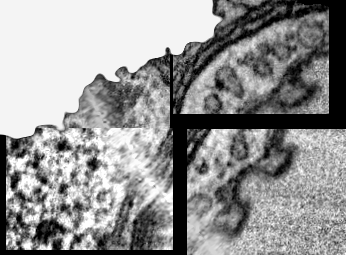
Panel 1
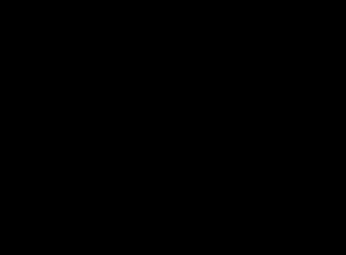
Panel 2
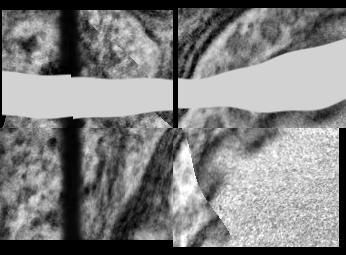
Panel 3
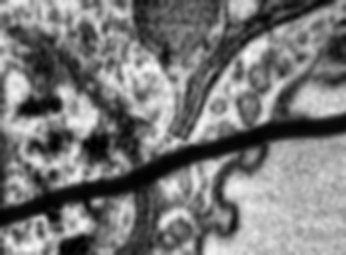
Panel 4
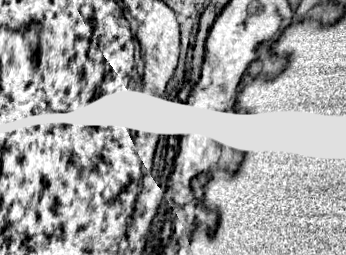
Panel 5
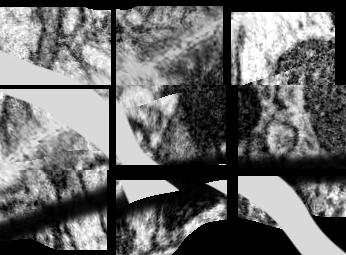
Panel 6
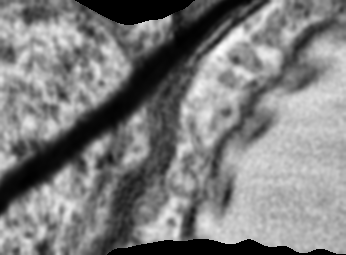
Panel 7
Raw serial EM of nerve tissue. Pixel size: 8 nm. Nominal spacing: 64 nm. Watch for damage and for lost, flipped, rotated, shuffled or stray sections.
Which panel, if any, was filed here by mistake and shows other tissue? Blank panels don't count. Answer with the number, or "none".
6

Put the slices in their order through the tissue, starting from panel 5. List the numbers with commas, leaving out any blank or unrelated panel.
5, 7, 1, 3, 4

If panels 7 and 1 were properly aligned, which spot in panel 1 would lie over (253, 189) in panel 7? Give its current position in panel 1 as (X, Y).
(264, 229)

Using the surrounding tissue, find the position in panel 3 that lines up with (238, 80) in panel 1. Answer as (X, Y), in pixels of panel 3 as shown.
(249, 44)

